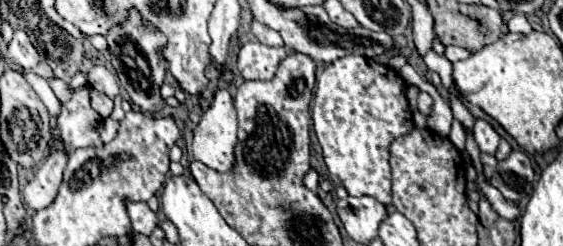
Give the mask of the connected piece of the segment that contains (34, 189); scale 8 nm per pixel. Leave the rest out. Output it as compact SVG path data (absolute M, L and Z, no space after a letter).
M57 151L53 155L47 157L45 165L41 169L37 169L33 181L29 181L23 189L23 201L31 207L31 209L45 209L53 203L53 199L57 197L61 179L63 179L63 171L65 171L65 157L67 151Z

